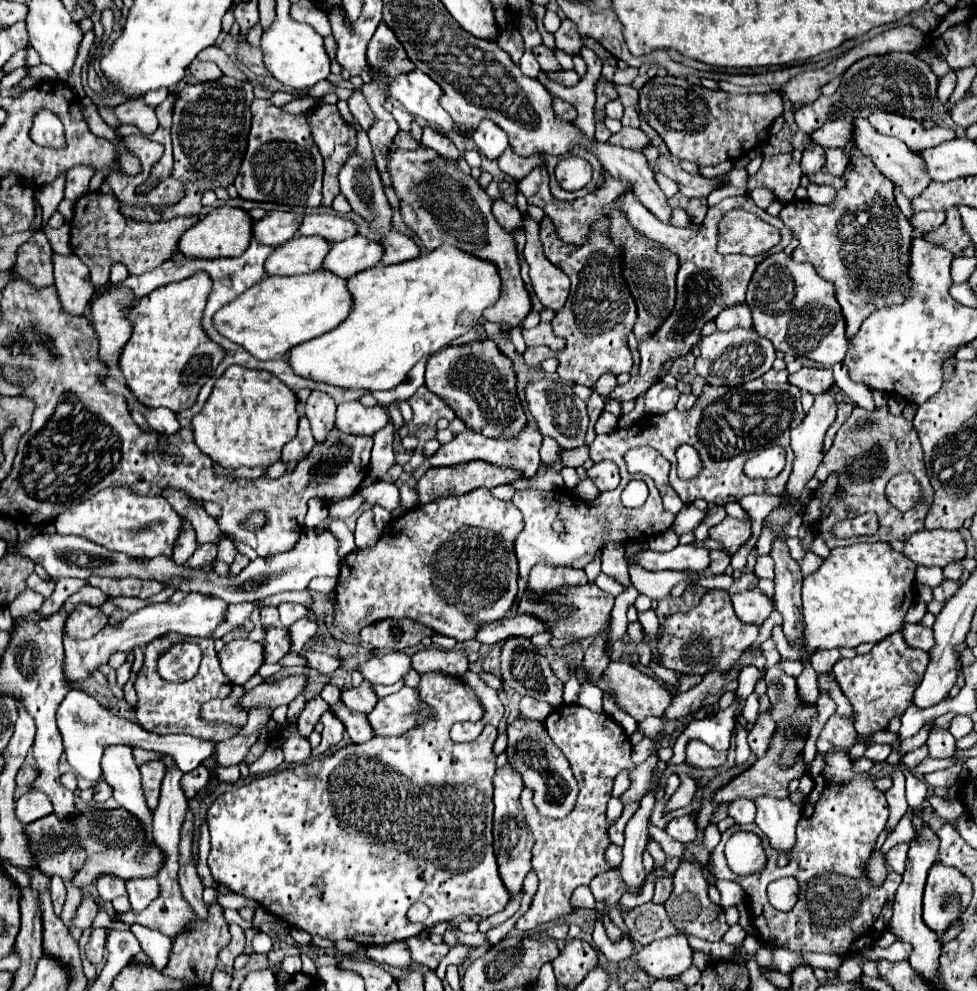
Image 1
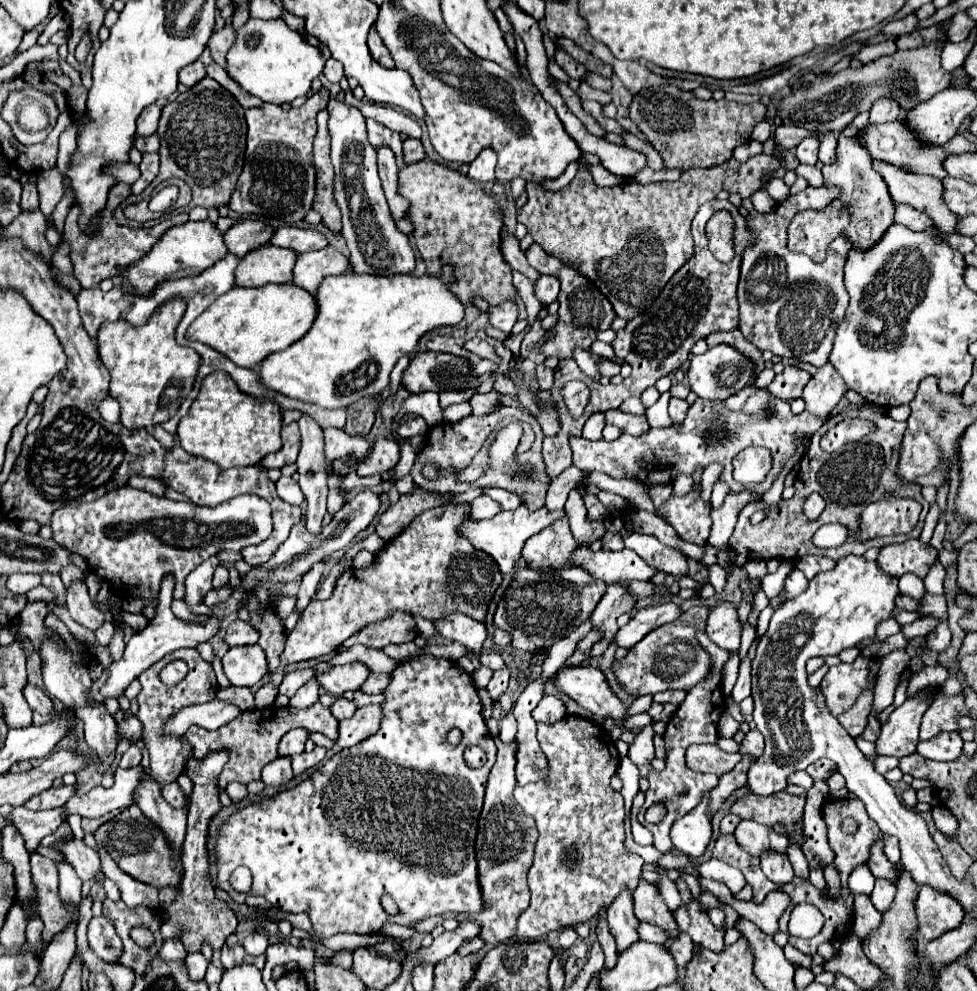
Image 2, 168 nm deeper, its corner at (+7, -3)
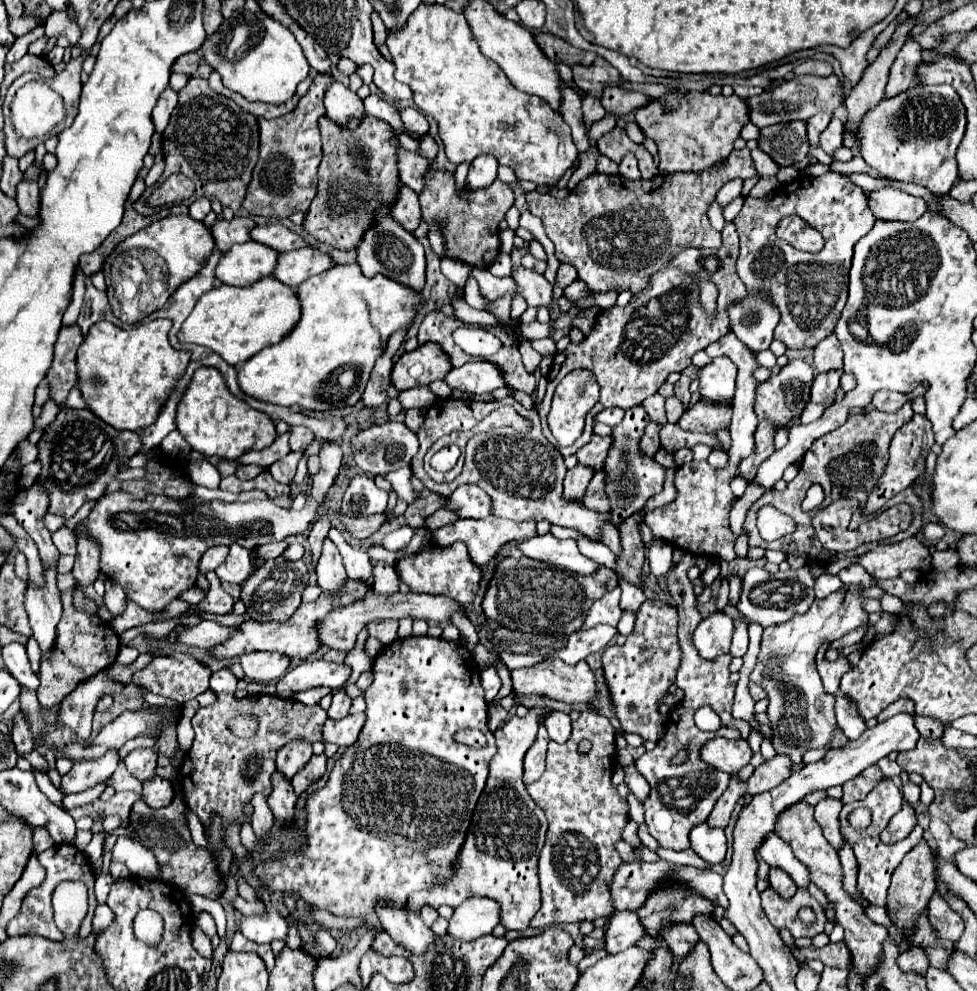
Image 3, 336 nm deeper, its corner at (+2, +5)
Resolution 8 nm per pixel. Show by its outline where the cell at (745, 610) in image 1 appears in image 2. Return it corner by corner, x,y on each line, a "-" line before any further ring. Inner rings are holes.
731,602
715,606
707,620
707,636
725,650
737,650
741,642
741,622
737,608

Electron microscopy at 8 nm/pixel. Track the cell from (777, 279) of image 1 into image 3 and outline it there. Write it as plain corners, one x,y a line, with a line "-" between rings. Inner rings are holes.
826,172
822,176
804,176
786,184
780,194
772,198
748,196
742,210
734,218
740,234
738,276
748,290
766,288
772,294
782,318
776,326
774,338
784,342
790,350
814,348
836,326
848,296
848,270
854,254
854,244
866,236
876,218
868,210
866,194
854,186
846,176
-
796,214
818,230
826,244
822,252
800,252
776,238
776,224
784,216

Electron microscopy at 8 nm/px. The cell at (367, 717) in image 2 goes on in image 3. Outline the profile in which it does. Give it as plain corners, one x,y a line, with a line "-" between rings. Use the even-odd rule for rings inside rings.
366,714
346,716
342,720
326,720
326,724
322,728
322,744
332,742
342,748
352,746
364,726
364,720
366,720

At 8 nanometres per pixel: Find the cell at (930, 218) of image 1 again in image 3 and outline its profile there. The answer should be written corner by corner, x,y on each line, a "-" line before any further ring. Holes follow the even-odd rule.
876,188
868,192
868,208
878,220
908,222
918,220
926,212
926,202
896,188

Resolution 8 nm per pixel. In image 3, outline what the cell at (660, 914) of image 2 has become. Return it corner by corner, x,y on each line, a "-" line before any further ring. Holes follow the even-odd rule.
674,924
664,934
666,934
664,936
666,944
674,952
676,966
686,958
686,952
690,952
690,948
694,948
694,944
700,940
700,936
696,934
696,930
690,924

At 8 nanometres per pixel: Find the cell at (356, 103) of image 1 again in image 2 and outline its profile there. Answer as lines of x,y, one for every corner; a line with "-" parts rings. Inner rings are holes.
367,118
367,134
369,134
369,142
371,142
375,148
381,146
381,144
391,146
393,152
395,152
395,156
397,156
397,166
399,166
399,168
405,166
405,162
403,162
403,158
401,158
401,138
399,138
397,132
393,132
391,128
383,126
383,124
377,122
377,120

